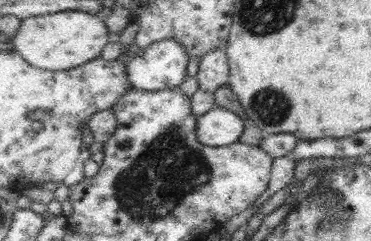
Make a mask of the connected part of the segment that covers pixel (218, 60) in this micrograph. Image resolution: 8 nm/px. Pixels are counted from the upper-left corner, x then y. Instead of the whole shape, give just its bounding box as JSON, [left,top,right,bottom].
[196,47,230,93]

